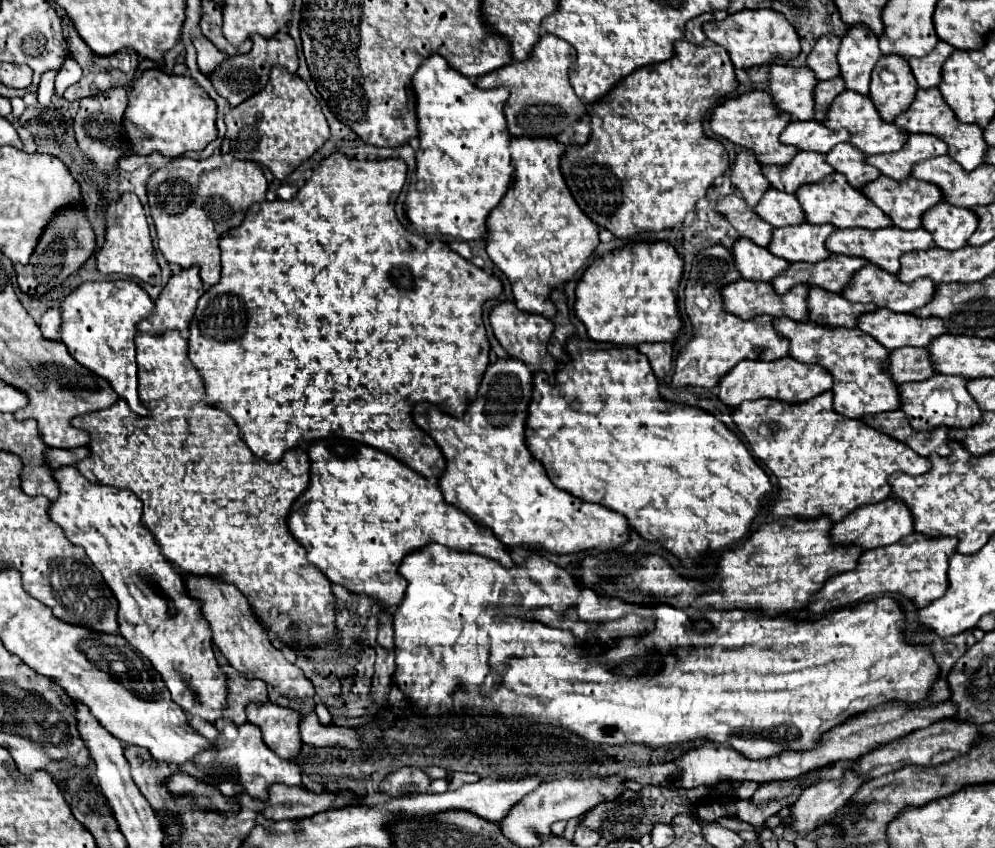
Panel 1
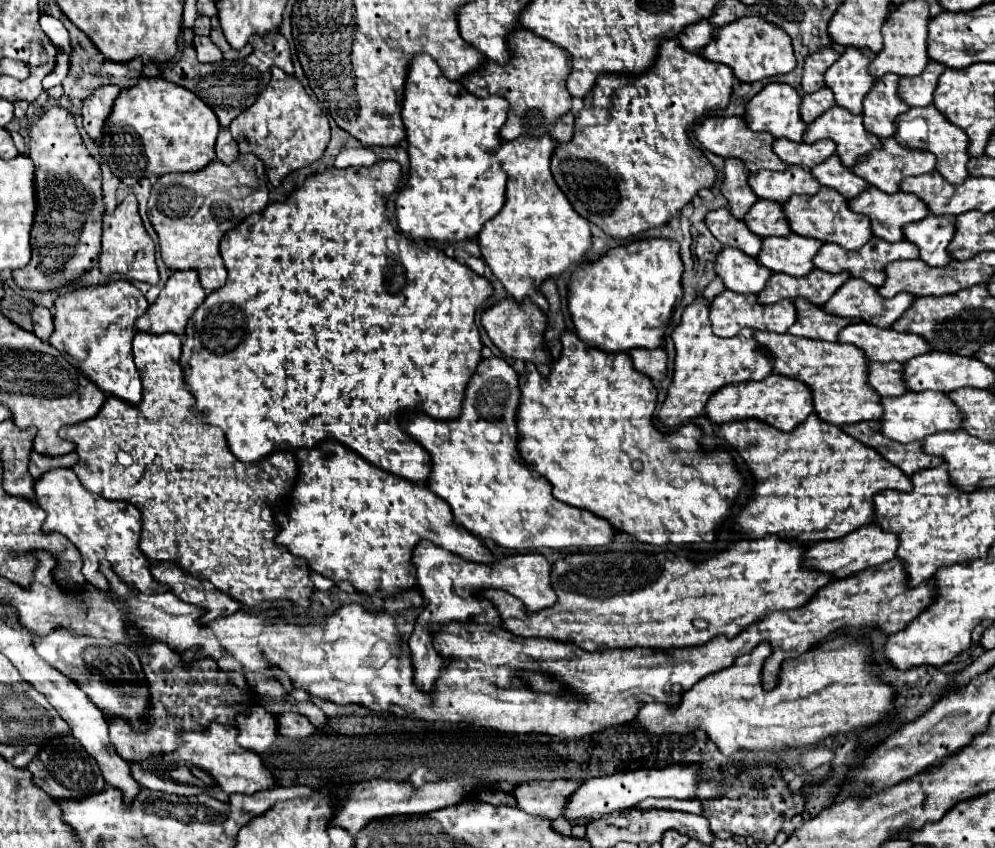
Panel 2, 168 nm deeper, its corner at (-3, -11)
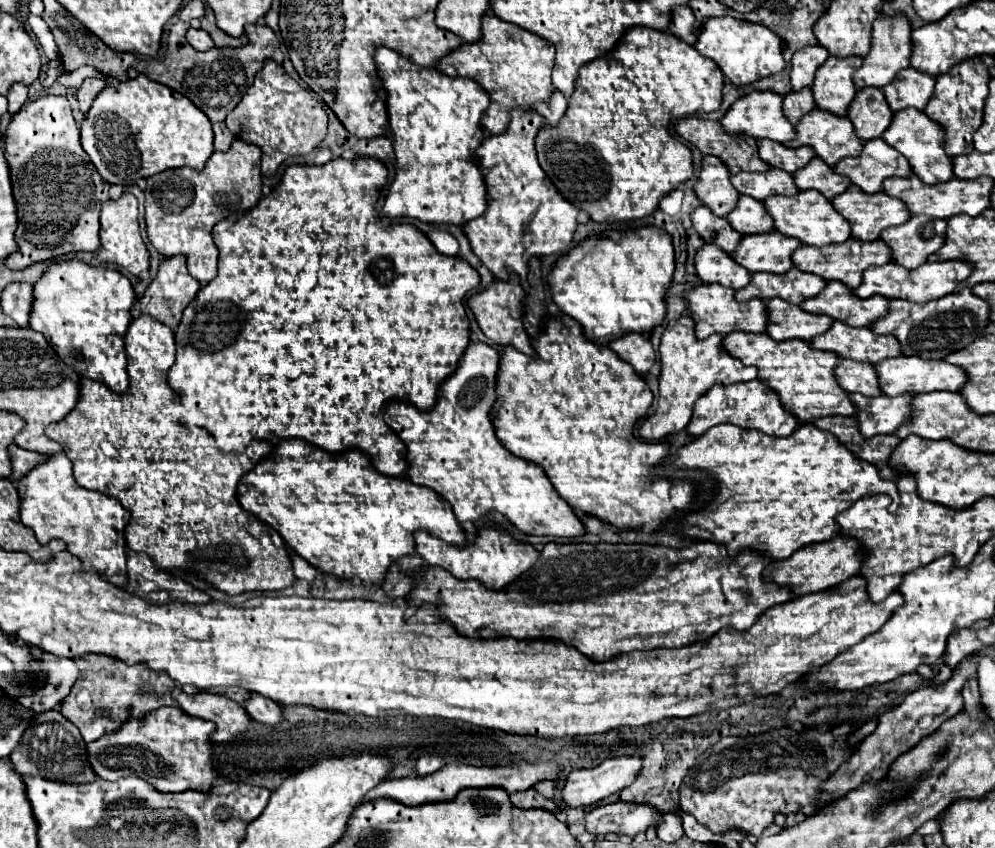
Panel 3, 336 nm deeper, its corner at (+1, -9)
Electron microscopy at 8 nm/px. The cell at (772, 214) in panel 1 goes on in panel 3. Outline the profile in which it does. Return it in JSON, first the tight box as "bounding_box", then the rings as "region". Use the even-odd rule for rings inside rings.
{"bounding_box":[727,196,773,236],"region":[[[749,196],[739,198],[737,208],[727,216],[727,220],[743,236],[773,230],[773,218],[769,218],[765,204],[761,200],[749,198]]]}

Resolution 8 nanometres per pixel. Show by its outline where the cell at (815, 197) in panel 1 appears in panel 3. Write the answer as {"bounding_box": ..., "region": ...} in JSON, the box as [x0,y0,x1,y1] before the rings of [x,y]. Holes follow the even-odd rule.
{"bounding_box":[765,190,851,248],"region":[[[803,190],[797,196],[769,196],[765,200],[765,208],[773,216],[777,232],[797,238],[803,244],[821,248],[821,246],[829,246],[829,244],[843,244],[851,238],[849,222],[817,190]]]}

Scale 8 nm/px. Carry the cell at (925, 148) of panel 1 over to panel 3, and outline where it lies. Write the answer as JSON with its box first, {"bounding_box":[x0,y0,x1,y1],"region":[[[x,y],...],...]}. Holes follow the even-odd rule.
{"bounding_box":[835,138,909,194],"region":[[[883,138],[865,142],[865,148],[855,158],[843,158],[835,166],[837,174],[849,176],[855,186],[859,186],[867,194],[875,194],[881,190],[883,180],[889,176],[909,176],[909,162],[897,154]]]}

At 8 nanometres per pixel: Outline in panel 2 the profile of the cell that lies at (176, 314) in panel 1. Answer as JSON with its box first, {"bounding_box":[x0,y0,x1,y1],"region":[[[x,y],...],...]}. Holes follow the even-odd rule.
{"bounding_box":[135,270,205,336],"region":[[[179,270],[173,272],[165,284],[165,288],[161,290],[161,294],[157,296],[157,300],[147,308],[147,312],[143,316],[139,316],[135,320],[135,328],[141,332],[151,332],[151,334],[165,334],[165,332],[173,332],[177,336],[183,336],[185,332],[185,324],[189,320],[189,316],[193,314],[193,310],[197,310],[197,306],[205,300],[205,290],[201,288],[199,280],[197,280],[197,272],[195,270]]]}

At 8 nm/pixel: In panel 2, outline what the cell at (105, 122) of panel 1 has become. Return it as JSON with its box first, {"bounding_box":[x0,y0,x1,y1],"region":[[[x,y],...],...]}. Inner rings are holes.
{"bounding_box":[81,86,119,146],"region":[[[101,86],[101,88],[97,88],[97,92],[93,92],[89,98],[83,100],[83,112],[81,112],[83,128],[87,130],[87,134],[91,138],[95,138],[97,146],[101,144],[103,122],[107,120],[117,94],[119,94],[117,86]]]}

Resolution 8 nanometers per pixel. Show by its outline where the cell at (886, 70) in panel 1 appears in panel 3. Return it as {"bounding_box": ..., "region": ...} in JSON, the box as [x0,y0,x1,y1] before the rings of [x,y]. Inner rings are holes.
{"bounding_box":[847,86,893,140],"region":[[[869,86],[857,90],[847,116],[853,122],[855,134],[861,140],[873,140],[889,128],[893,110],[889,110],[889,104],[885,102],[881,88]]]}

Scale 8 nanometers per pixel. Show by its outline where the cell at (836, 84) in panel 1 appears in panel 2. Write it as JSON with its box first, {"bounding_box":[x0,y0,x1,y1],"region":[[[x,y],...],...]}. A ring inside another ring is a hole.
{"bounding_box":[799,88,835,124],"region":[[[821,88],[819,92],[813,92],[813,94],[803,94],[801,108],[799,108],[801,120],[805,124],[811,124],[813,120],[817,120],[817,116],[827,112],[833,104],[835,104],[835,100],[833,100],[833,92],[829,92],[829,88]]]}

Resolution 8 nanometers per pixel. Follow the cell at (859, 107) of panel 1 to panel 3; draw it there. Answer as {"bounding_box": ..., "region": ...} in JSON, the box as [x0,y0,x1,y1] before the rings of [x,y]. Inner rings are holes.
{"bounding_box":[789,108,863,166],"region":[[[821,108],[805,114],[795,130],[797,138],[791,140],[789,146],[811,146],[829,166],[835,166],[841,158],[861,154],[863,148],[863,142],[857,138],[847,116],[837,116]]]}

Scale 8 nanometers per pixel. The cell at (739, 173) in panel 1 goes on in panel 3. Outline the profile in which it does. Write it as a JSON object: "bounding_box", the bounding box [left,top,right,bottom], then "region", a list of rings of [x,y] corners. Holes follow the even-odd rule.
{"bounding_box":[695,156,739,216],"region":[[[705,156],[695,194],[717,216],[727,216],[739,198],[737,190],[733,190],[729,168],[721,164],[717,156]]]}

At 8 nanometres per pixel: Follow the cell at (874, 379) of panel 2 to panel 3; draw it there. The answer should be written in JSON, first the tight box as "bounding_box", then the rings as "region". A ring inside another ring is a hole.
{"bounding_box":[835,360,883,398],"region":[[[841,360],[841,364],[835,370],[835,376],[837,376],[841,388],[845,388],[849,392],[859,392],[869,398],[883,394],[883,390],[879,388],[877,370],[873,364]]]}

